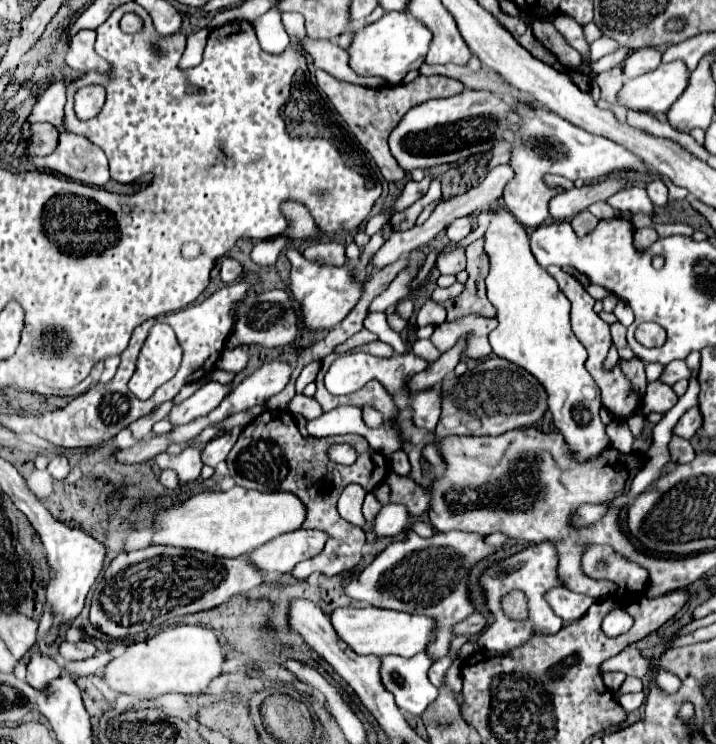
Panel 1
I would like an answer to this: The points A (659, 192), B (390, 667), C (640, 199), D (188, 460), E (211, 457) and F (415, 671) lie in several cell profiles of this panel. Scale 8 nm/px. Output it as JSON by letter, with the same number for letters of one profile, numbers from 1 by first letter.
{"A":1,"B":2,"C":3,"D":4,"E":5,"F":2}

